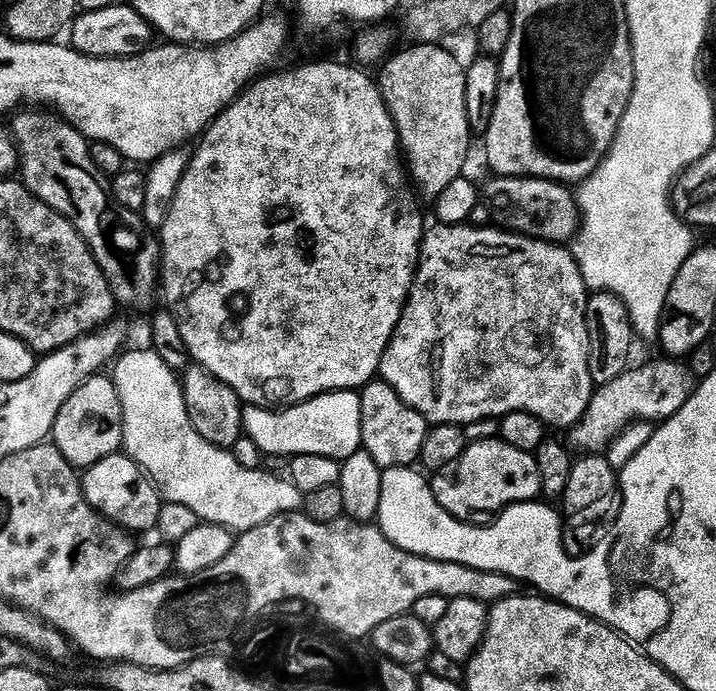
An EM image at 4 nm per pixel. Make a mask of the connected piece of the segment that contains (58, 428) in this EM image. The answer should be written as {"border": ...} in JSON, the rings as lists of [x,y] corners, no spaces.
{"border":[[[107,375],[92,376],[85,384],[77,383],[73,387],[52,419],[50,440],[77,470],[95,466],[105,456],[121,451],[122,425],[119,400],[115,385]]]}

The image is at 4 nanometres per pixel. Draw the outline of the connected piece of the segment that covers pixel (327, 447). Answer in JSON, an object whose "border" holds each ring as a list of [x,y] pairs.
{"border":[[[351,391],[321,392],[318,396],[310,396],[292,403],[279,410],[269,410],[264,406],[241,407],[240,420],[244,423],[244,432],[262,451],[278,456],[277,458],[296,455],[322,455],[336,458],[347,446],[348,436],[357,435],[354,396]]]}

